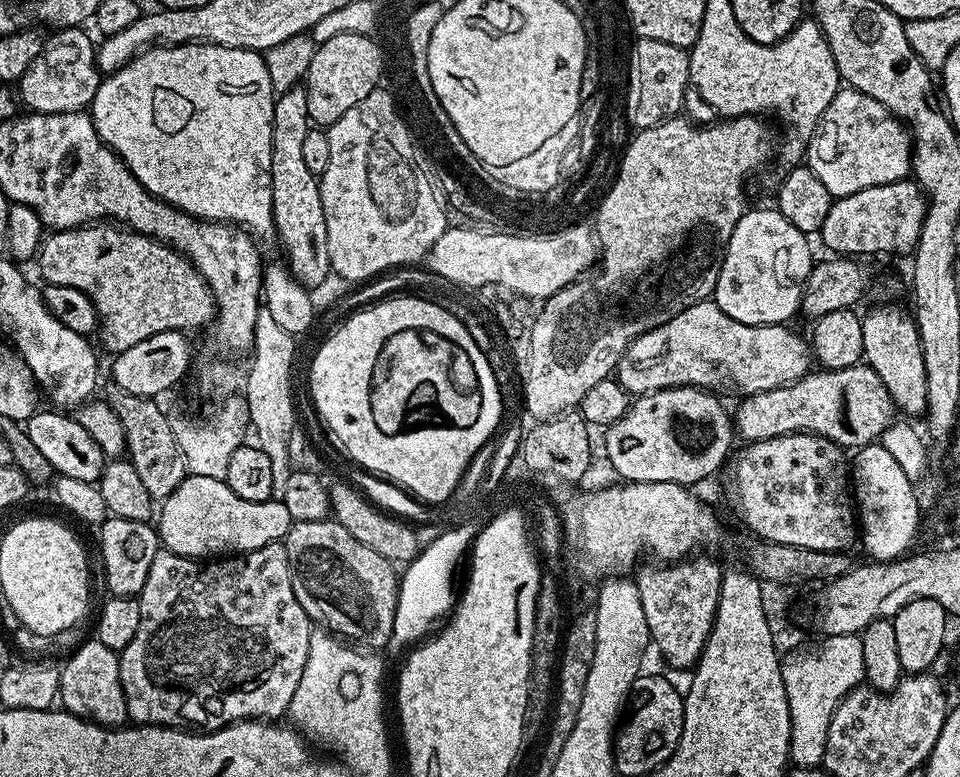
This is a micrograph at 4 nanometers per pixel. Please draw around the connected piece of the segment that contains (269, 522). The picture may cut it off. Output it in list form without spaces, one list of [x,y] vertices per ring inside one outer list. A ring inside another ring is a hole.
[[[191,474],[185,475],[178,490],[162,501],[158,520],[159,516],[159,543],[167,551],[189,556],[191,560],[223,558],[283,541],[293,521],[283,501],[250,502],[246,498],[238,498],[225,479]]]

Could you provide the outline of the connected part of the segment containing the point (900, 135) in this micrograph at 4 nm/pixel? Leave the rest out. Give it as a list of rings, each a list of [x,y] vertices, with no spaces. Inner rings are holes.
[[[844,86],[834,94],[830,106],[826,106],[815,132],[812,133],[806,153],[806,167],[818,176],[833,198],[858,194],[858,190],[866,190],[870,186],[882,186],[905,179],[912,170],[913,143],[909,129],[888,112],[882,102],[874,102],[870,94],[862,94],[856,88]]]

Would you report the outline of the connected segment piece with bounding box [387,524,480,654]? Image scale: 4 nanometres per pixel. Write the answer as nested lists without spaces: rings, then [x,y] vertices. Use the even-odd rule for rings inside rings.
[[[459,524],[452,530],[448,530],[436,537],[429,545],[421,549],[419,555],[405,567],[400,578],[399,602],[395,610],[394,630],[391,632],[391,640],[388,643],[389,653],[398,653],[402,648],[421,641],[422,637],[444,614],[453,609],[452,578],[456,566],[463,556],[469,551],[477,537],[480,536],[480,528],[477,524],[463,530]]]

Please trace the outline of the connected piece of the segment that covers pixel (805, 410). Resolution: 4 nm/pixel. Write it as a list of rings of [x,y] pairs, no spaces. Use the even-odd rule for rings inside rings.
[[[863,362],[836,371],[814,370],[798,382],[743,397],[737,404],[740,405],[736,412],[734,408],[734,432],[739,439],[741,436],[741,441],[813,432],[815,436],[830,438],[830,442],[845,450],[859,450],[877,443],[898,416],[890,390],[882,386],[882,378]]]

